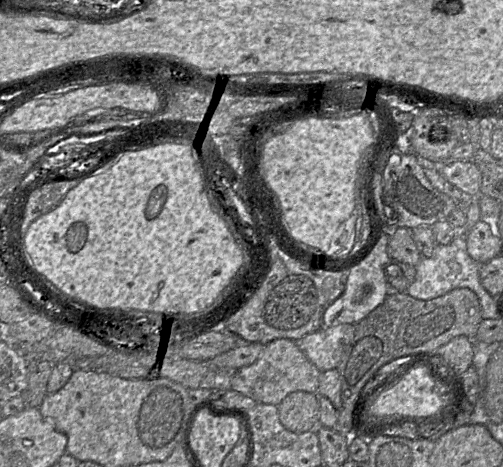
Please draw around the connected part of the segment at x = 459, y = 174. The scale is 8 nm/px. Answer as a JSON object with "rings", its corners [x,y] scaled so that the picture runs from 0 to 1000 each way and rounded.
{"rings":[[[891,343],[873,351],[873,368],[917,409],[954,418],[956,368],[938,343]]]}

